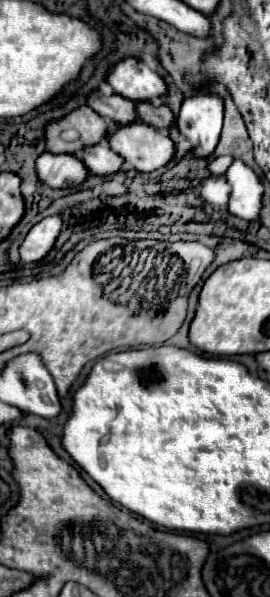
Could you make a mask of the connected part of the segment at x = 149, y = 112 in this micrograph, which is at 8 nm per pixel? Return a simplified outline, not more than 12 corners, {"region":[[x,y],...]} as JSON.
{"region":[[137,102],[137,120],[169,128],[171,110],[159,102]]}

